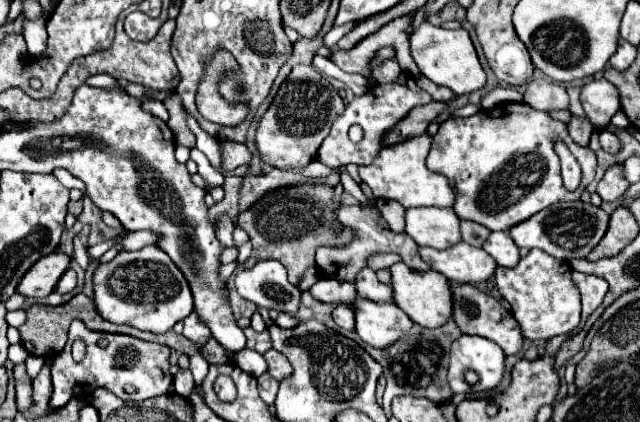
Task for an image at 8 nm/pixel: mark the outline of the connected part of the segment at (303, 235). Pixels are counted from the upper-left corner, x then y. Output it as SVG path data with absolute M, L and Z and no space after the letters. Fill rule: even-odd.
M297 184L277 188L265 194L247 210L239 212L237 224L249 234L253 244L253 254L245 262L245 268L253 266L259 260L279 260L289 270L289 282L299 282L309 266L313 266L313 256L319 246L345 246L345 242L353 242L353 230L347 226L341 232L335 232L333 224L337 220L337 212L333 208L333 186L327 184Z

